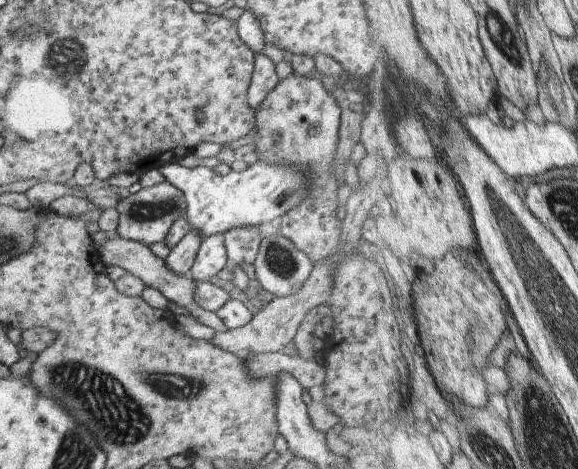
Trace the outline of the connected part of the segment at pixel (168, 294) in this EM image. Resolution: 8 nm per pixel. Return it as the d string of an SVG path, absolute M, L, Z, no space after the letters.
M107 235L107 241L97 253L103 263L120 267L134 277L140 278L146 287L157 290L168 302L182 308L193 320L213 329L214 332L223 332L226 329L214 312L203 310L194 303L195 285L191 276L185 277L170 271L164 265L164 261L156 257L144 244L123 240L116 235Z

